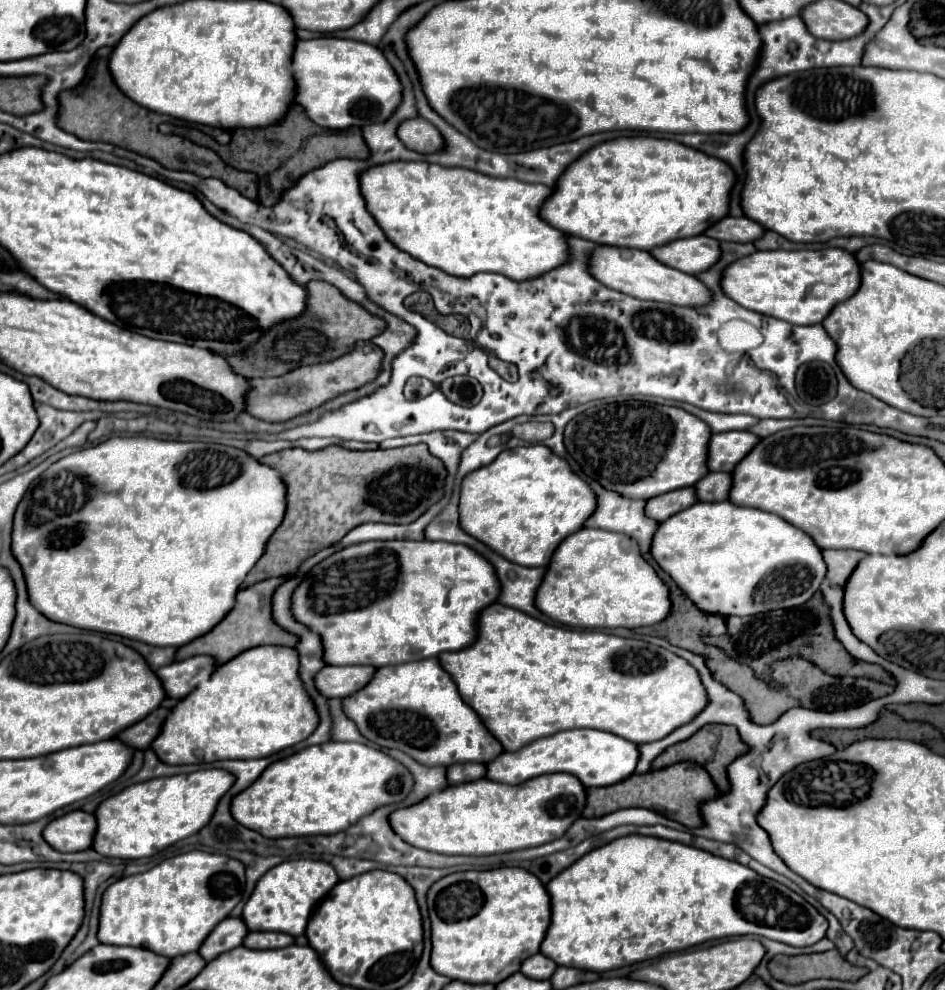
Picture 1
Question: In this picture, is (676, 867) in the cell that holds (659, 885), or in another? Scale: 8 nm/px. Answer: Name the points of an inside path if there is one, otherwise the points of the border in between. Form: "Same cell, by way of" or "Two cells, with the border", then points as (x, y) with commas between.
Same cell, by way of (669, 877)

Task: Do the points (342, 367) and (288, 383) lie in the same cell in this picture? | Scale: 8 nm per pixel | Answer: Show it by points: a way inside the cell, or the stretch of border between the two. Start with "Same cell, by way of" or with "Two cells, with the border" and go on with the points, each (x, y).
Same cell, by way of (315, 383)

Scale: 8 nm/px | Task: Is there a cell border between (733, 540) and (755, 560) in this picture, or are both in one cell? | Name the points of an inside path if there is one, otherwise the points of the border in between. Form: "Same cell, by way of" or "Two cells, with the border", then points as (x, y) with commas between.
Same cell, by way of (741, 555)

